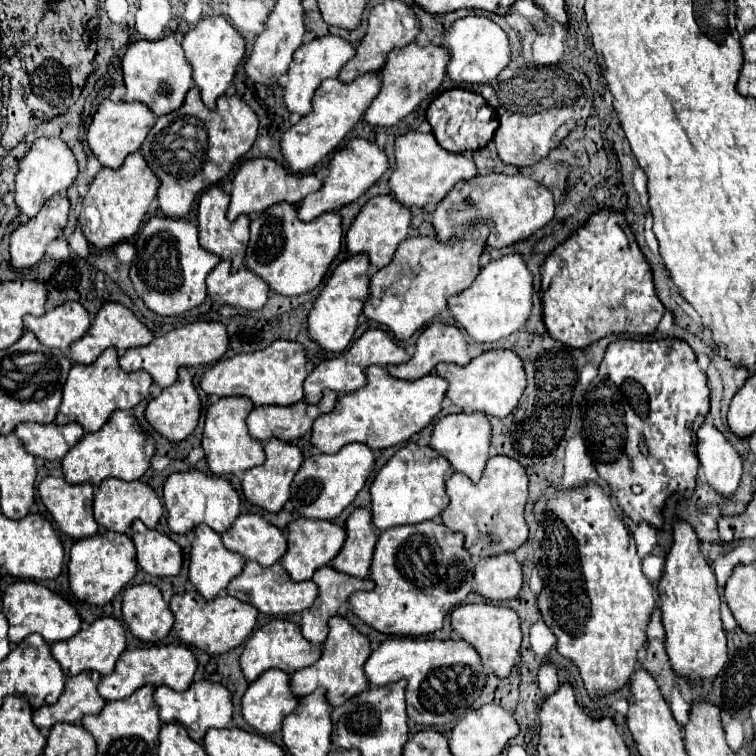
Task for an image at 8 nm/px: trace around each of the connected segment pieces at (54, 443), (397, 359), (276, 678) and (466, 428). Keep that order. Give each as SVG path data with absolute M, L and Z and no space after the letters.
M17 424L15 436L21 440L23 448L35 458L61 460L85 434L79 424Z
M369 328L343 354L339 354L339 356L335 356L331 360L325 360L325 362L321 362L319 366L313 368L313 372L307 376L307 380L303 384L303 394L305 394L303 400L307 404L317 404L323 390L333 390L333 392L343 392L343 394L353 392L353 390L361 388L365 384L365 368L367 366L371 366L371 364L379 364L379 366L403 364L405 360L409 360L407 352L385 330Z
M267 670L249 684L241 700L245 722L259 734L271 736L281 730L281 720L293 712L299 698L289 690L289 676L281 670Z
M479 412L473 414L449 414L443 416L431 434L429 446L439 452L455 472L461 472L471 478L471 482L477 482L481 478L481 472L485 468L485 462L489 458L489 438L491 438L491 426L487 416L481 416Z

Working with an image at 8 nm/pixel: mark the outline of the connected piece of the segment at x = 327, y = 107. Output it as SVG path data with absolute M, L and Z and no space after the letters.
M365 74L349 84L343 84L339 78L325 80L313 94L311 112L303 116L297 124L287 128L285 134L281 136L279 148L289 170L293 174L305 174L315 164L319 164L329 152L333 152L337 144L345 138L345 134L351 130L351 126L361 120L365 106L371 104L377 92L379 92L379 74Z

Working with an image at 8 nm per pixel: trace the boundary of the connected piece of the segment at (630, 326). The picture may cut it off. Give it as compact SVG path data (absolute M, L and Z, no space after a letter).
M611 208L593 214L583 228L545 258L541 302L549 336L569 348L585 348L613 332L647 336L655 332L665 312L653 286L651 268L633 240L625 214Z

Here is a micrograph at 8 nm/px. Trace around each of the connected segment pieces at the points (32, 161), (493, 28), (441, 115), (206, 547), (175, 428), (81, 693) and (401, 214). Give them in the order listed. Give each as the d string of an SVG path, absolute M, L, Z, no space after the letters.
M37 138L29 152L21 158L19 170L15 176L15 204L19 212L29 218L37 216L41 206L59 192L65 192L77 178L77 162L73 152L59 138Z
M465 16L461 20L455 20L451 28L443 34L439 46L443 46L449 52L447 76L459 86L485 84L493 80L509 64L509 58L511 58L507 34L493 20L485 16Z
M463 88L445 90L437 98L433 98L425 118L431 124L439 146L443 146L449 152L475 152L477 148L489 144L497 130L495 112L485 104L485 100L479 94Z
M199 524L193 530L193 542L191 542L191 554L189 554L189 582L197 588L197 592L205 600L213 600L217 594L221 594L231 582L231 578L235 578L241 572L243 564L245 560L235 552L229 552L223 546L221 536L213 532L207 524Z
M181 368L175 384L149 400L145 408L145 420L157 434L171 442L187 438L195 430L199 416L201 400L187 368Z
M81 672L65 680L65 690L51 706L41 706L33 712L33 724L39 730L49 730L57 722L79 722L85 714L99 714L105 700L97 692L97 672Z
M391 194L369 198L365 202L365 206L361 208L361 212L357 214L357 218L353 220L353 224L349 226L349 230L347 230L347 236L345 236L347 252L349 254L367 254L369 264L373 268L383 268L393 258L393 252L395 252L397 244L407 238L409 222L411 222L409 208L405 208L403 204L393 200Z

